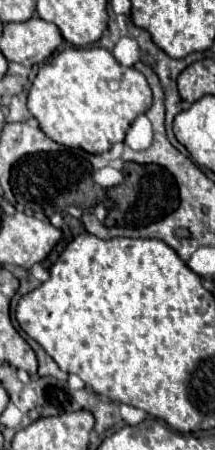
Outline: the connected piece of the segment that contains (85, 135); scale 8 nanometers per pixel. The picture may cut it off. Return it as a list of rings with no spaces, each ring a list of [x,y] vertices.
[[[66,47],[52,55],[40,67],[28,93],[28,109],[52,141],[96,155],[124,141],[130,123],[150,105],[152,91],[146,77],[134,67],[120,65],[104,47]]]

